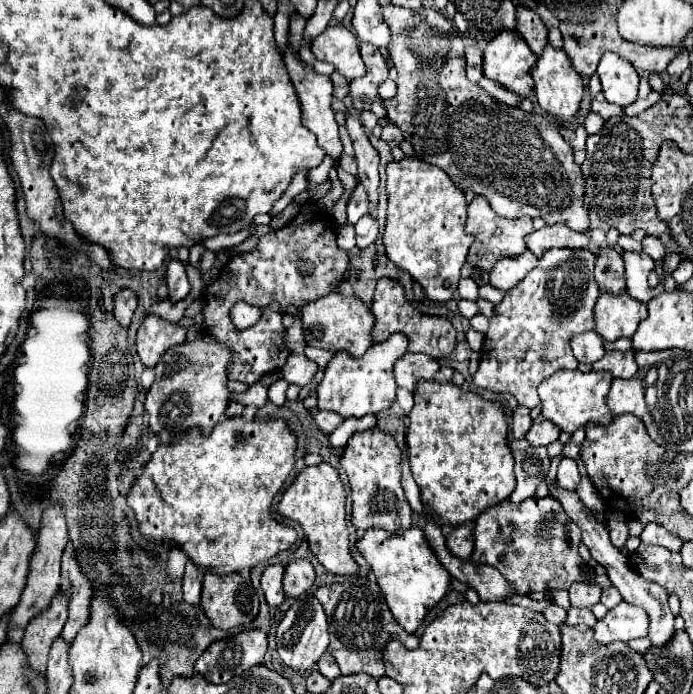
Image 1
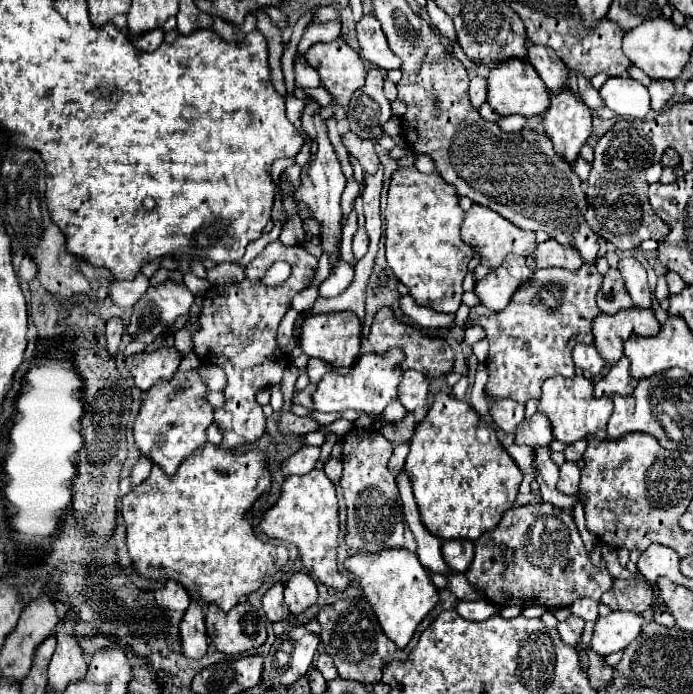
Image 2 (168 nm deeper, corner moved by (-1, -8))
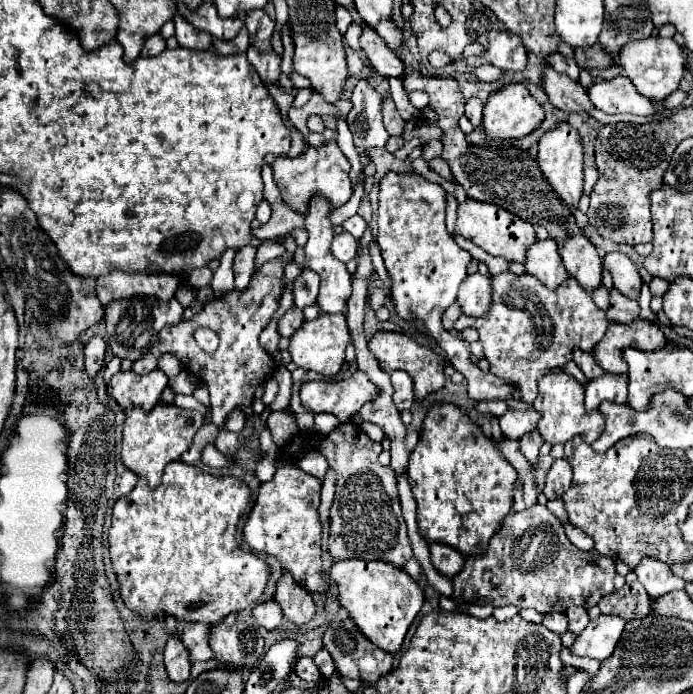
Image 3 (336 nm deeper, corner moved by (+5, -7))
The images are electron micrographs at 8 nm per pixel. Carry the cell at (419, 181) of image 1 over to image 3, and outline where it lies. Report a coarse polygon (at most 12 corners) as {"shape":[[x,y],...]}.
{"shape":[[386,173],[378,245],[400,319],[434,337],[476,401],[512,385],[442,327],[470,253],[446,231],[446,191]]}

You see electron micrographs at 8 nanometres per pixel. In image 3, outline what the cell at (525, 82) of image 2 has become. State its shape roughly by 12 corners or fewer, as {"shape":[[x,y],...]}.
{"shape":[[524,83],[488,97],[488,139],[522,139],[544,121]]}

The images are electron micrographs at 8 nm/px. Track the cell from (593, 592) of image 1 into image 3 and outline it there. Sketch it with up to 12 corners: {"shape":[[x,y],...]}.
{"shape":[[568,609],[568,631],[582,633],[590,621],[586,609]]}

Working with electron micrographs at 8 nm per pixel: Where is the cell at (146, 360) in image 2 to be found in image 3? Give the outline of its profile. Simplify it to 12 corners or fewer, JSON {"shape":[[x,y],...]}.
{"shape":[[160,369],[144,377],[120,371],[106,391],[124,411],[150,413],[166,389]]}

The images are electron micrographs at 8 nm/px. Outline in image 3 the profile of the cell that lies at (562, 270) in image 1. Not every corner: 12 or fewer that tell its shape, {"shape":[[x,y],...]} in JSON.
{"shape":[[492,275],[490,373],[532,405],[538,379],[592,351],[608,319],[578,281]]}

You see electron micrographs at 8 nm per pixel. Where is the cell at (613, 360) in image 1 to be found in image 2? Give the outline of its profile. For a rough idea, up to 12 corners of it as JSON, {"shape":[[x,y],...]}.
{"shape":[[622,356],[594,386],[596,398],[632,394],[636,378]]}

